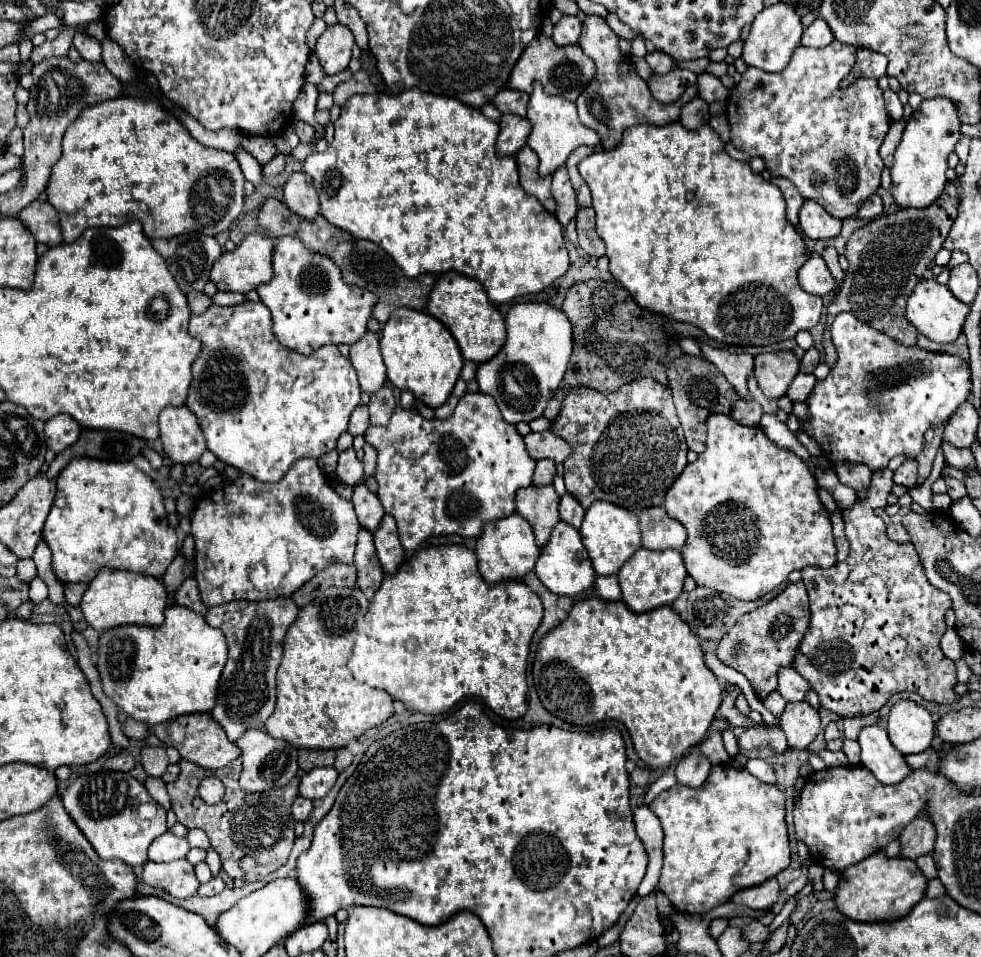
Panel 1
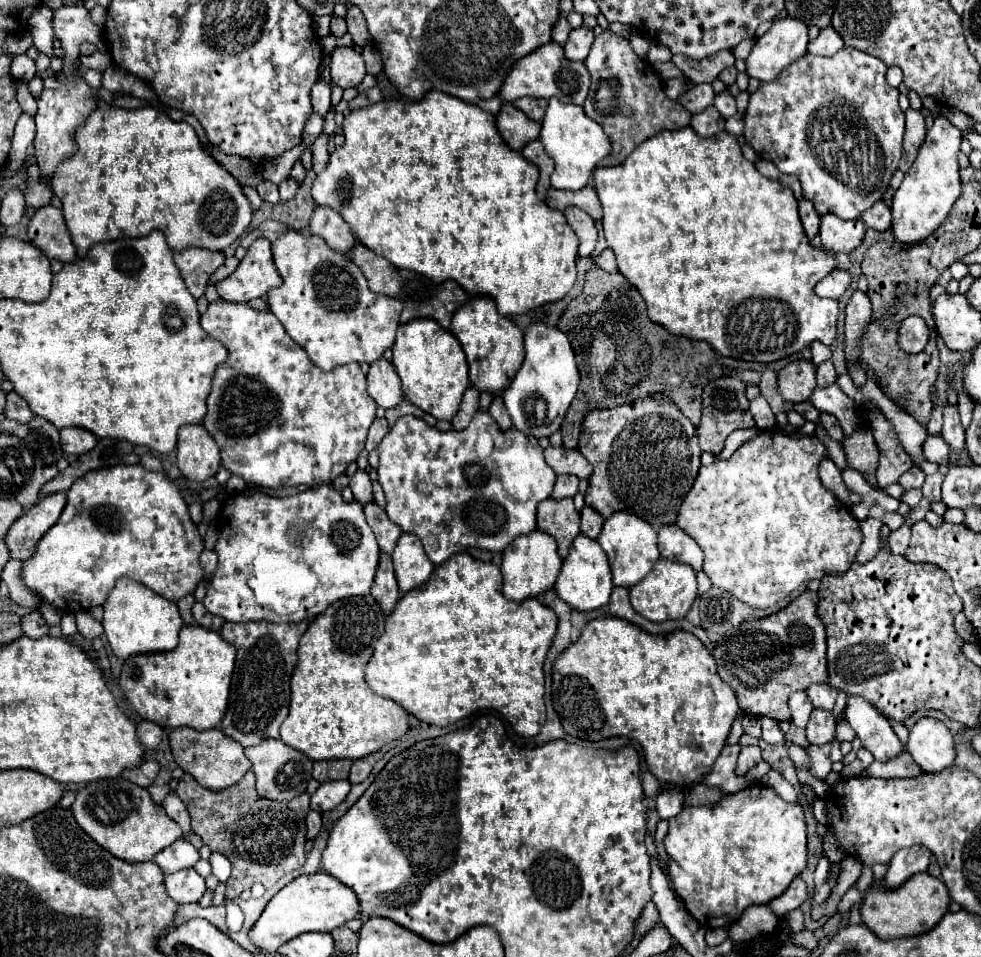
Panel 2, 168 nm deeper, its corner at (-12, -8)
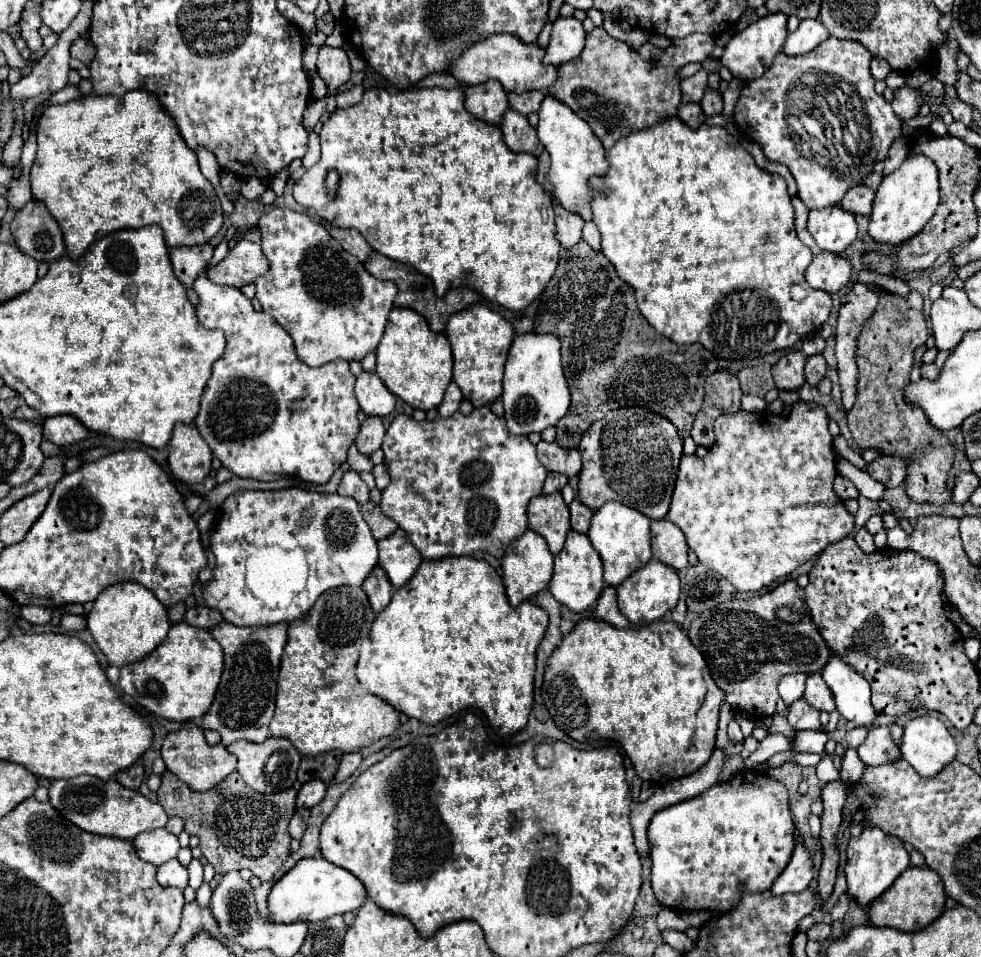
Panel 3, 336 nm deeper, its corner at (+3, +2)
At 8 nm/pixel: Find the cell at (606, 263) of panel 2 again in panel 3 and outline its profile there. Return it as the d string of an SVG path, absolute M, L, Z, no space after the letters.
M585 222L585 228L583 228L583 240L595 250L599 252L601 246L599 246L599 232L597 232L597 226L593 222Z

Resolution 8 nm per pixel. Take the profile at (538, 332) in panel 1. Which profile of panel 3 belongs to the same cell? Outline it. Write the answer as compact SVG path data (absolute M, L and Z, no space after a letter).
M515 334L507 354L501 400L505 406L507 428L515 436L543 432L565 416L569 408L569 388L561 368L559 340L553 334Z

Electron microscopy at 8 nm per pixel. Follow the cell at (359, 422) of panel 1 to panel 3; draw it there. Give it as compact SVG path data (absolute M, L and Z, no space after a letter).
M367 416L361 424L361 430L355 438L355 446L359 448L361 454L369 456L373 450L377 450L383 442L385 436L385 426L377 416Z

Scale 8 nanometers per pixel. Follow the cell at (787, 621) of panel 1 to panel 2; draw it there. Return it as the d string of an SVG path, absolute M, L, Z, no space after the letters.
M806 590L776 614L742 622L736 634L714 646L712 656L718 664L718 674L736 692L742 712L790 720L788 696L796 690L806 690L810 684L828 682L826 632L816 608L818 594Z

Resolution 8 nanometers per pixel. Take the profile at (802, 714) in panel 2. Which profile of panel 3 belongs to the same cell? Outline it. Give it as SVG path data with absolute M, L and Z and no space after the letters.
M789 674L779 682L779 696L785 702L785 706L791 706L795 700L803 698L805 678L807 674Z

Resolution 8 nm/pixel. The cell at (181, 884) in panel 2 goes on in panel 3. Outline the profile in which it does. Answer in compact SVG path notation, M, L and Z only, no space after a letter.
M173 858L157 868L157 880L163 886L175 886L183 890L187 886L187 868L177 858Z

